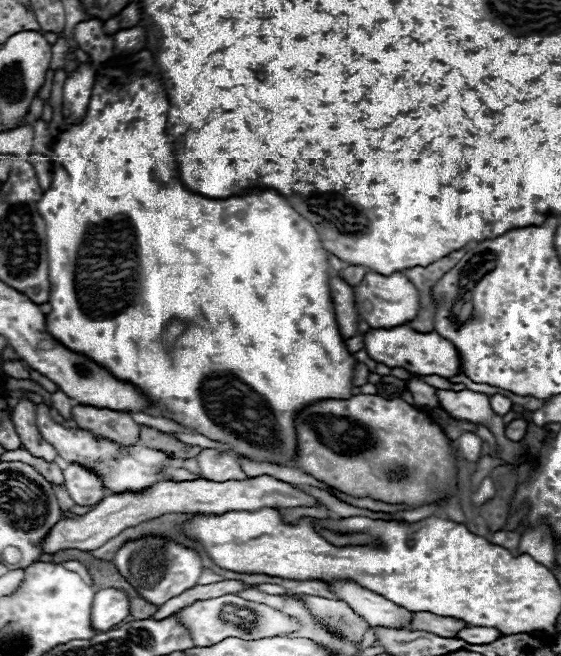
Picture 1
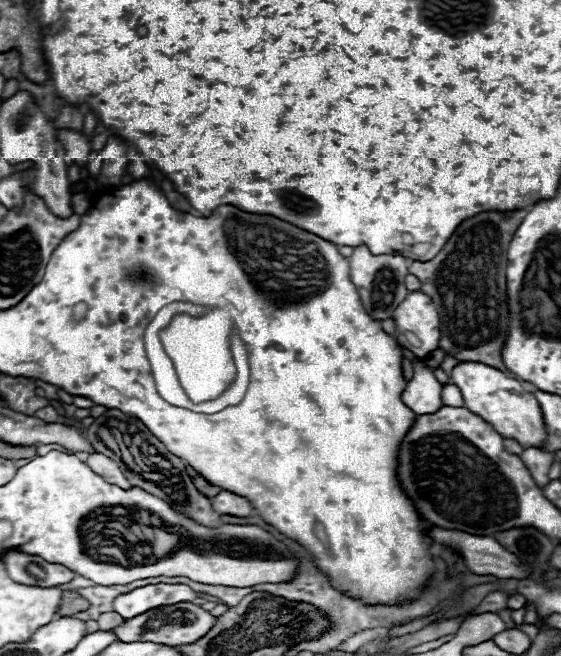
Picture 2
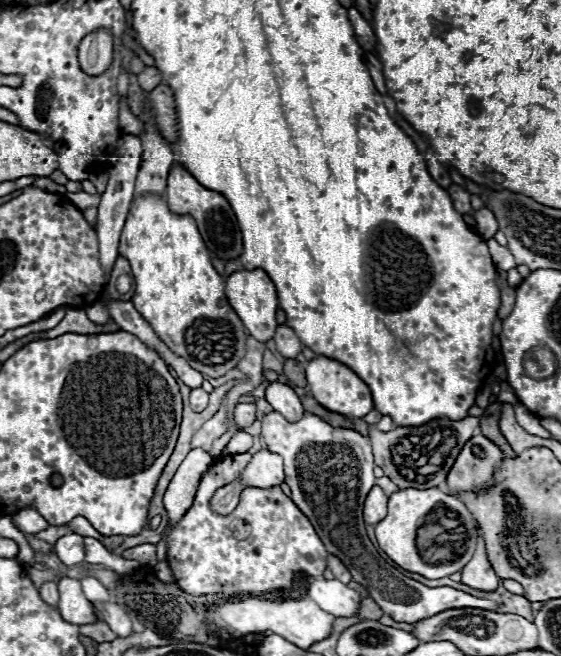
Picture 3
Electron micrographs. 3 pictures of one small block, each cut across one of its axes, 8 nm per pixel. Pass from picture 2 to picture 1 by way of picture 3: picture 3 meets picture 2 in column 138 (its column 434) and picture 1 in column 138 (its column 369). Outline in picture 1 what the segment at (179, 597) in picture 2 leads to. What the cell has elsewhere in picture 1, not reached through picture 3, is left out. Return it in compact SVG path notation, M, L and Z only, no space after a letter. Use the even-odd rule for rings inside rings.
M36 404L36 426L38 426L40 434L44 436L44 440L48 444L52 444L54 450L58 452L58 456L62 456L68 464L80 464L80 466L88 466L88 470L96 470L96 474L100 474L100 480L104 482L106 494L122 494L128 490L140 492L148 486L154 486L156 482L164 482L164 480L176 482L174 478L160 476L160 470L172 466L174 458L170 458L164 452L152 450L152 448L144 446L142 442L128 446L128 448L120 448L114 442L88 434L88 430L64 428L62 424L58 424L50 418L50 410L44 404ZM144 536L138 540L128 540L116 552L114 560L120 574L148 600L154 604L164 604L166 600L182 594L184 590L198 584L198 576L202 572L200 554L194 548L184 544L160 538L160 536Z

